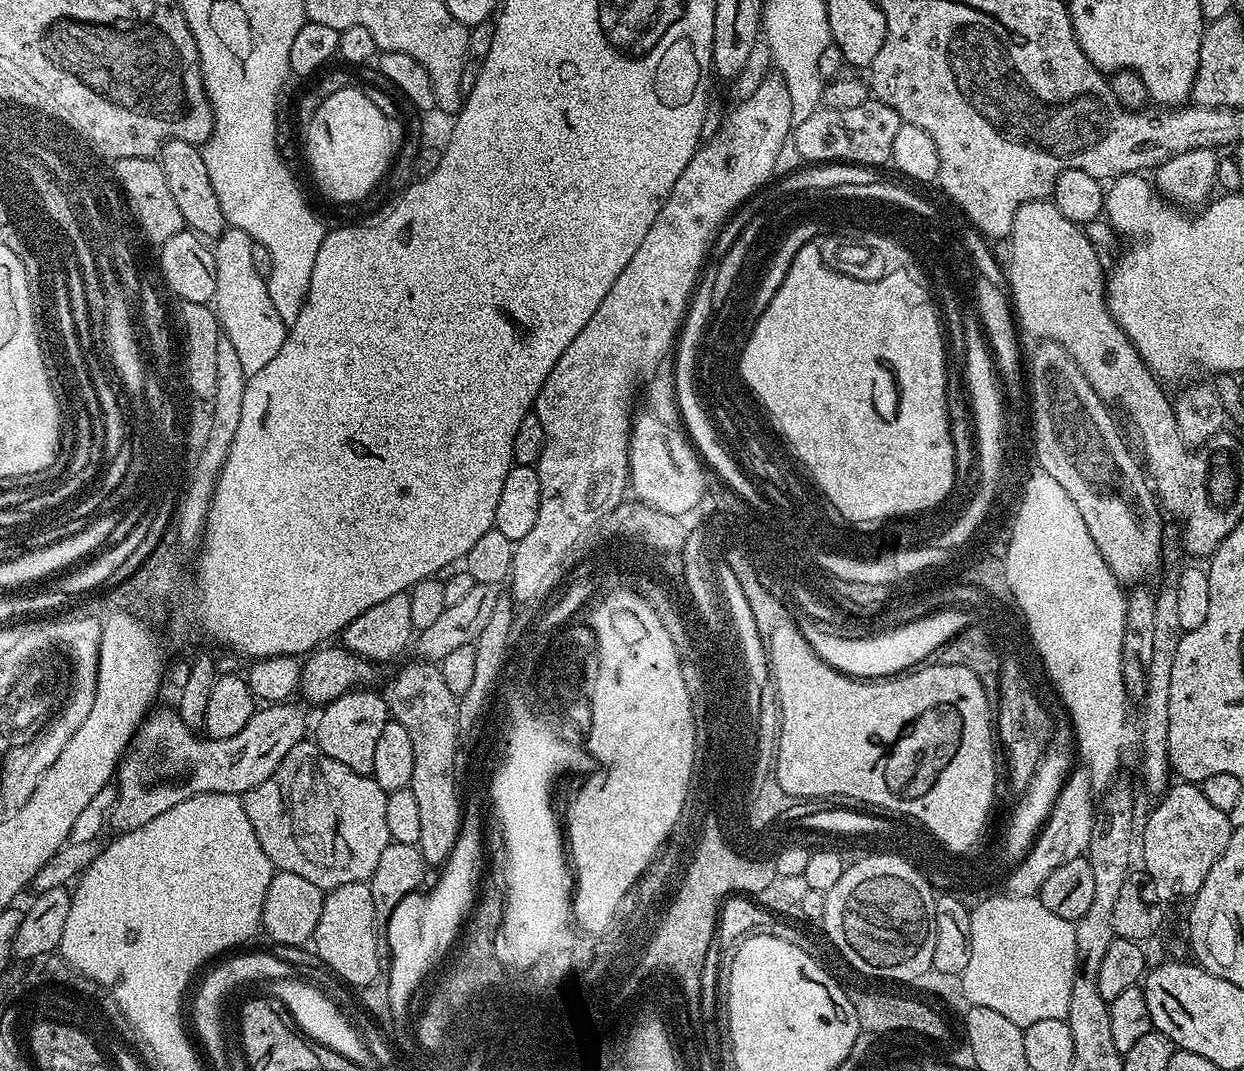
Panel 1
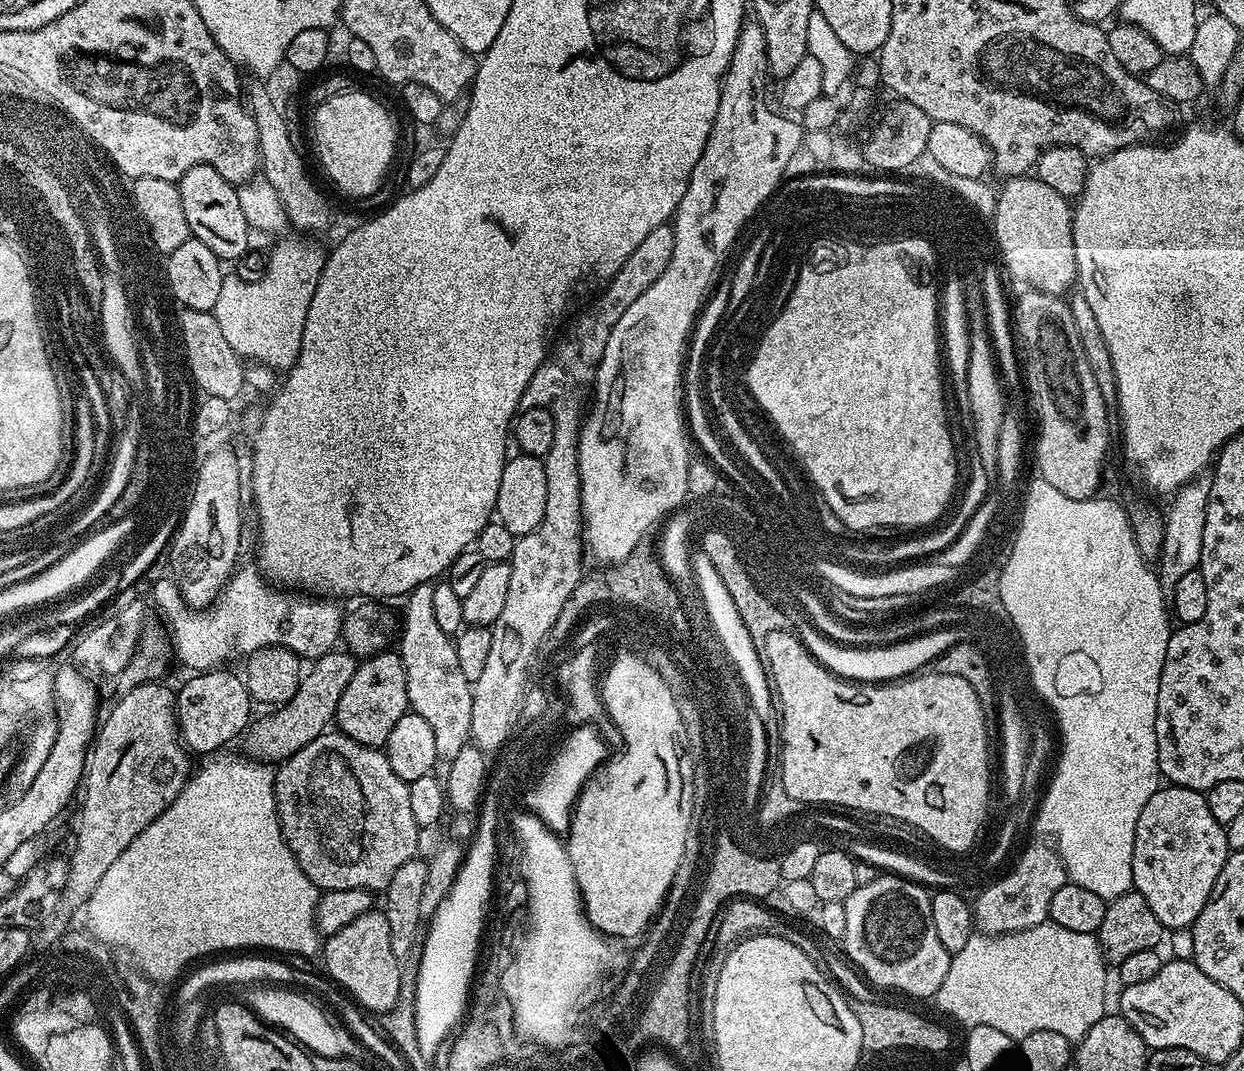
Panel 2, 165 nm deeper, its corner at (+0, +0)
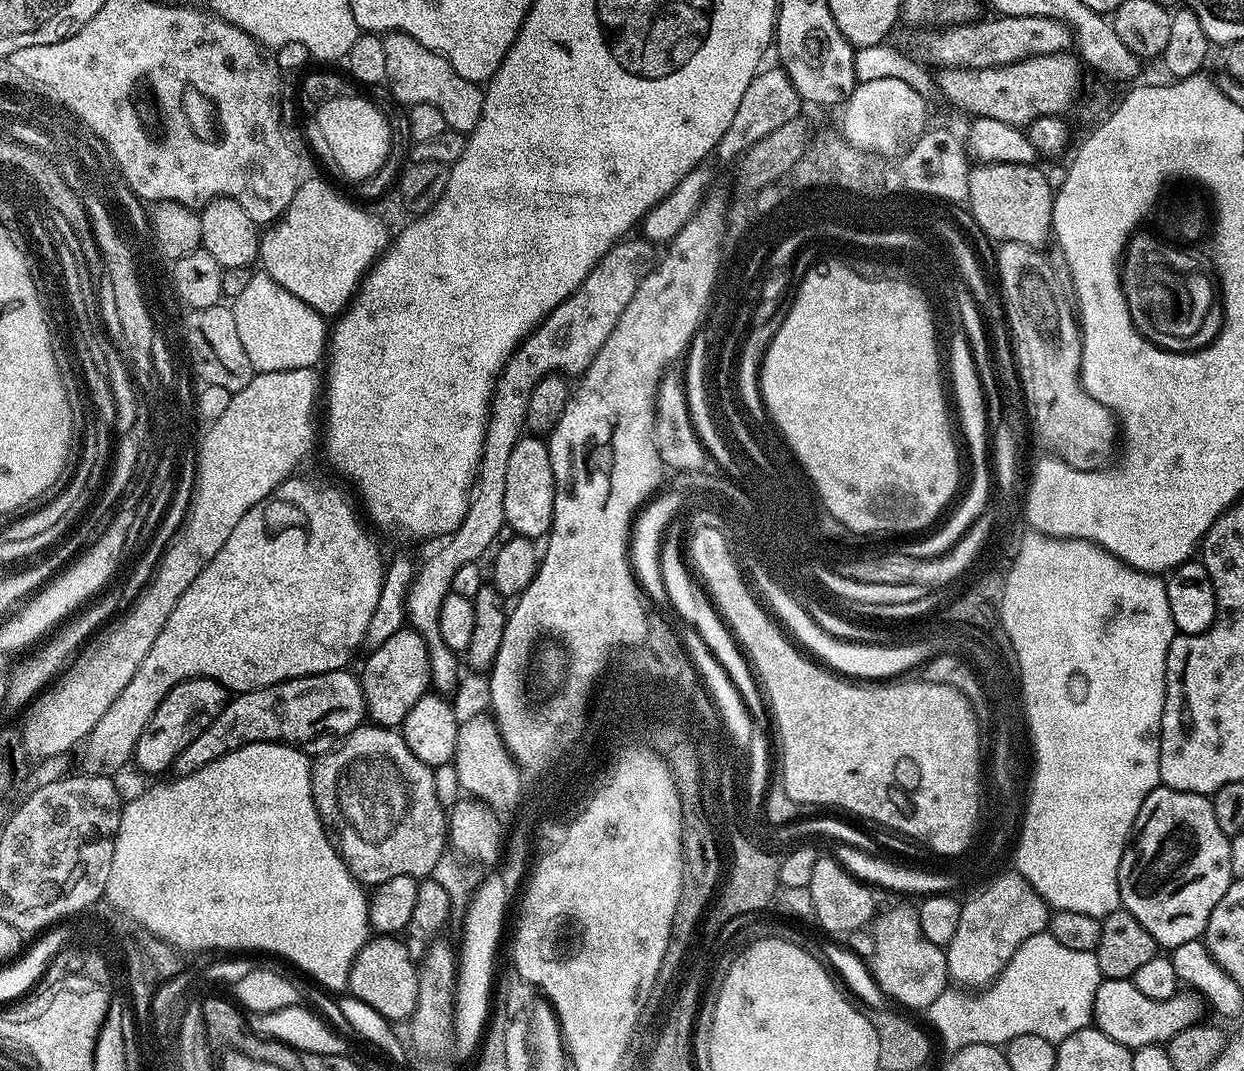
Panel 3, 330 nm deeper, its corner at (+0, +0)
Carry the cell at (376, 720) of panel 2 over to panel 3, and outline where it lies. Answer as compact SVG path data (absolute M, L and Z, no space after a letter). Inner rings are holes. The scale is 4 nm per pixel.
M405 626L399 632L390 634L382 646L367 653L368 661L364 664L364 676L359 677L360 689L364 692L364 710L371 723L393 730L404 723L406 714L429 691L430 675L428 646L411 627Z

